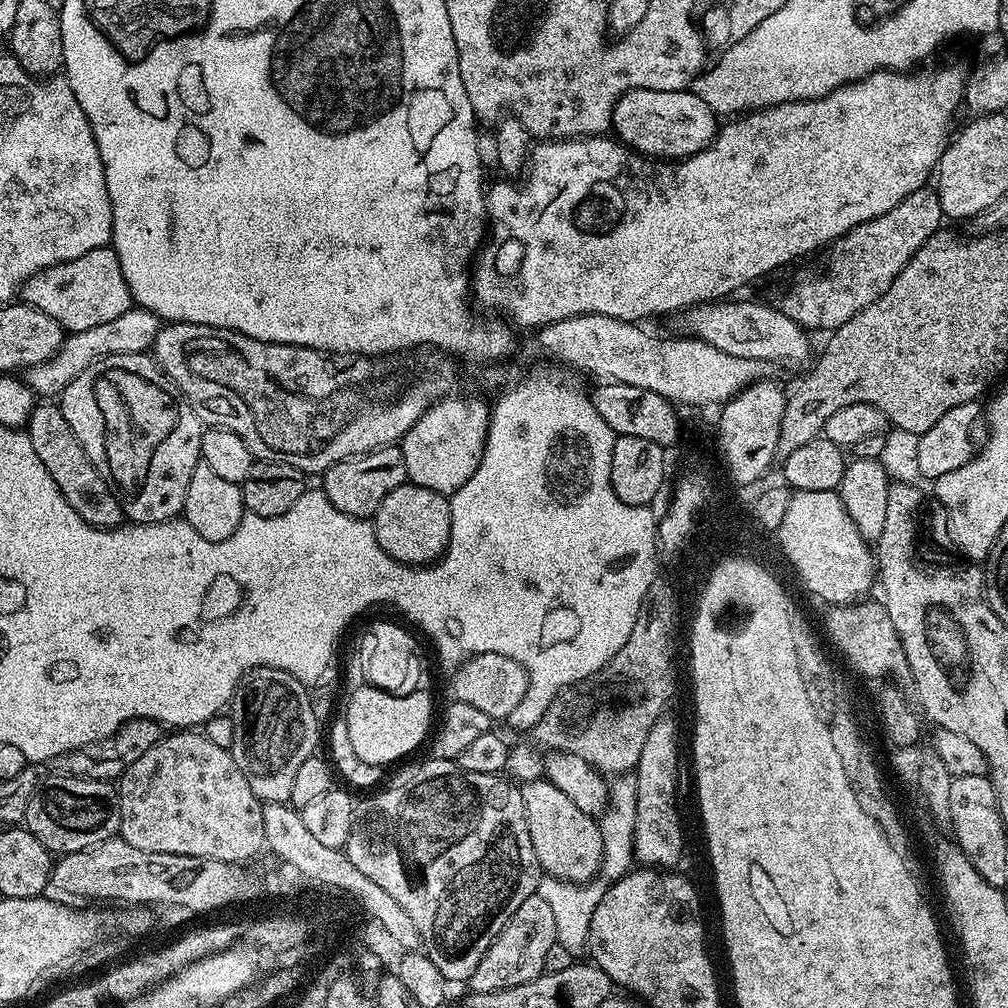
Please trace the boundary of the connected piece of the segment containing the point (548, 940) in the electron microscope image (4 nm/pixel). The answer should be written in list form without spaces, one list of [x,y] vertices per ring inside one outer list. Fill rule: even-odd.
[[[539,894],[526,898],[518,910],[506,922],[506,926],[494,938],[494,942],[486,950],[482,962],[474,970],[474,974],[466,984],[473,992],[490,994],[494,990],[506,990],[510,986],[522,986],[544,972],[546,954],[550,946],[556,944],[556,927],[554,913]]]

